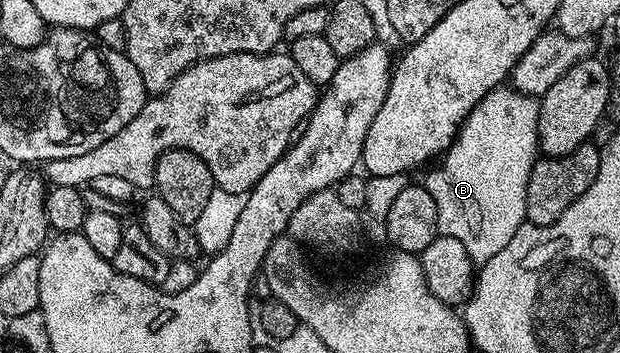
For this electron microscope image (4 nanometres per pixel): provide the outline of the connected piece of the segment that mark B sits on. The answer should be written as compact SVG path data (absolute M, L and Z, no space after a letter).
M513 88L494 90L484 96L484 100L480 100L480 104L476 104L463 120L454 143L434 164L438 166L431 165L425 171L424 185L428 192L432 192L432 200L436 200L439 235L460 240L475 264L492 260L497 250L504 248L504 244L508 244L508 240L512 240L512 236L516 236L518 229L526 222L528 176L532 176L534 163L540 157L539 120L540 101L535 95L521 94Z

